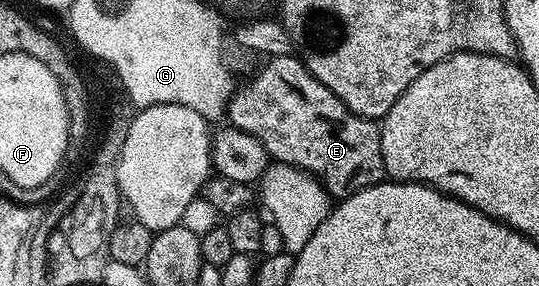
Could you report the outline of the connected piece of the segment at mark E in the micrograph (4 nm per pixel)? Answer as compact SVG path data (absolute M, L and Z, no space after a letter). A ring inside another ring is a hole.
M297 56L271 57L265 63L267 65L247 85L239 84L233 90L233 96L228 102L229 124L233 128L254 136L275 162L309 173L334 199L351 197L356 191L369 185L377 185L386 177L380 147L382 131L371 118L348 111L348 107L344 107L344 103L340 103L340 99L336 99L336 95L332 95L332 91L328 91L324 83L317 81L306 70Z

